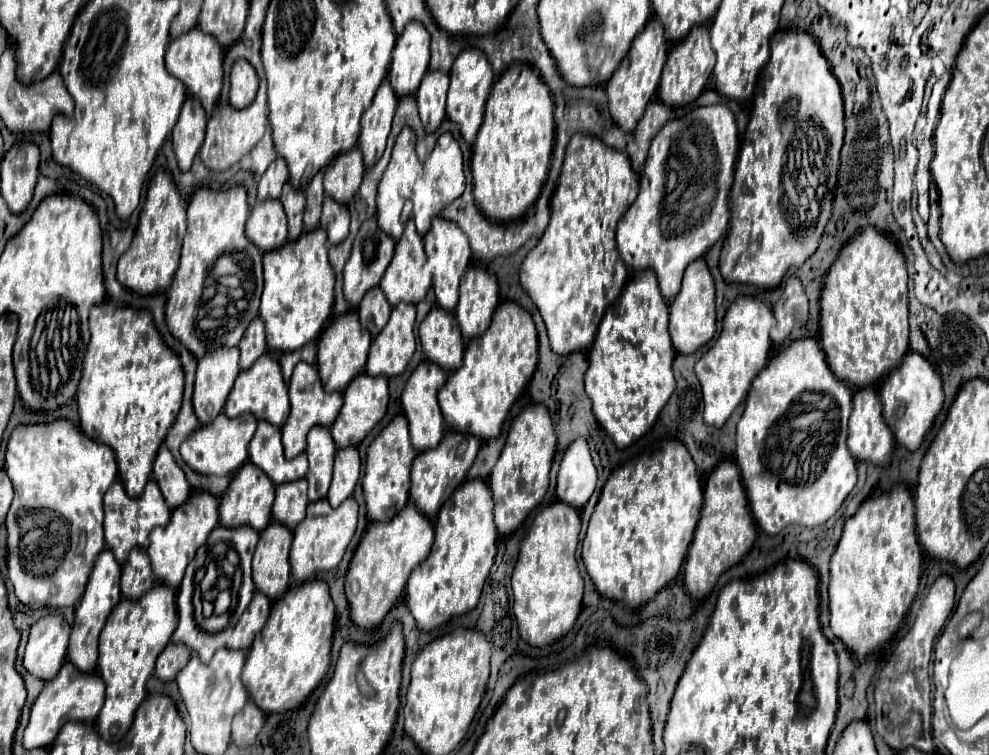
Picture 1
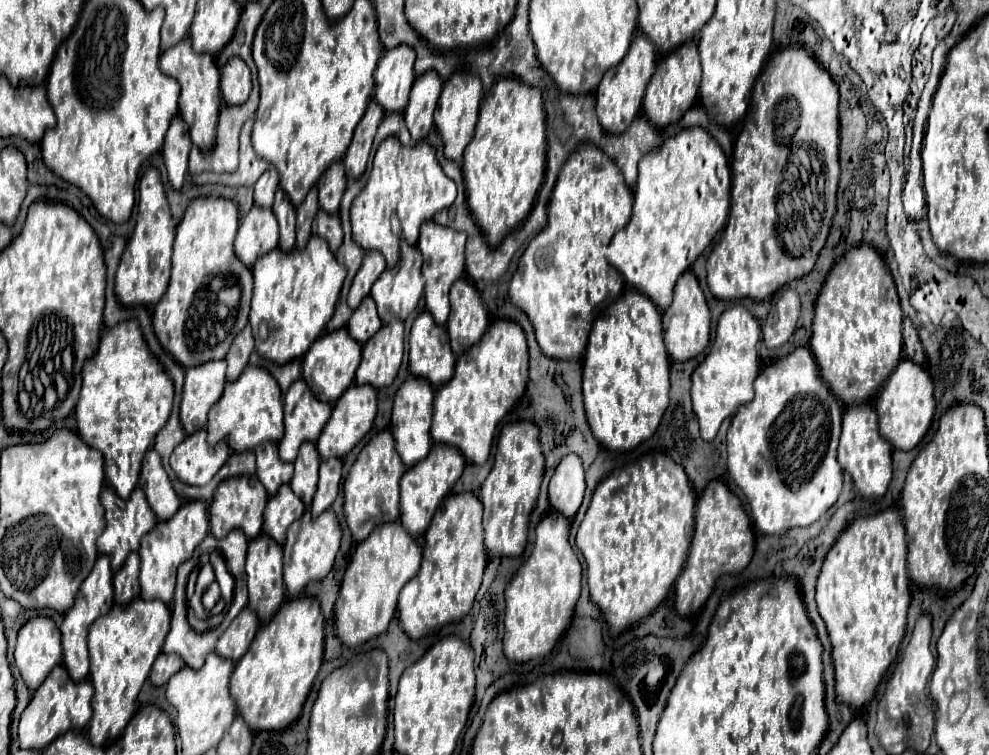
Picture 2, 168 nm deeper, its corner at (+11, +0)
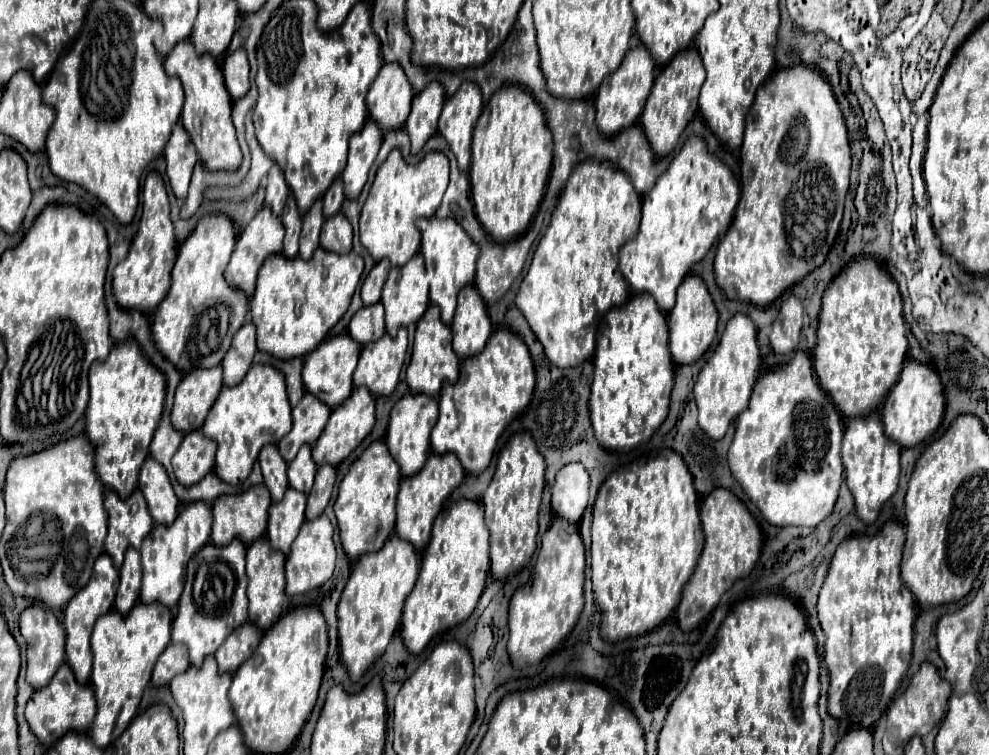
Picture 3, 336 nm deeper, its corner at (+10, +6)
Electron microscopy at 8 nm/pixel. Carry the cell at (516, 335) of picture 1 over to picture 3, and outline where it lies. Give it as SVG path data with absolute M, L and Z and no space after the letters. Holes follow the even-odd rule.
M499 329L495 331L485 349L473 357L467 357L461 363L461 377L457 383L445 383L445 387L441 389L441 397L439 397L439 419L433 427L433 435L431 435L431 447L433 451L453 451L459 455L461 465L465 467L467 473L481 473L487 469L487 465L491 463L495 445L499 435L503 433L503 429L507 427L507 423L517 417L531 401L533 395L533 387L535 387L535 369L533 369L533 361L529 355L527 345L523 343L523 339L513 333L511 329Z

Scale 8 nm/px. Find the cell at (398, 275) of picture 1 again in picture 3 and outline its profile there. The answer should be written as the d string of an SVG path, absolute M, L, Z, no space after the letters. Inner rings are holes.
M421 253L413 255L401 269L389 271L389 277L381 291L381 303L385 307L385 323L387 323L389 335L395 335L397 327L407 327L407 325L419 321L419 317L425 313L425 309L429 305L427 291L429 291L429 283L427 283L425 263L421 259Z

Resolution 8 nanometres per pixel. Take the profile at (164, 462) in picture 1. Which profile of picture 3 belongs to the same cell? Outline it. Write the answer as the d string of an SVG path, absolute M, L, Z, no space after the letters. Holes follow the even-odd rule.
M147 457L141 467L139 489L149 505L149 513L153 515L155 523L173 523L177 517L179 499L171 487L167 471L153 457Z

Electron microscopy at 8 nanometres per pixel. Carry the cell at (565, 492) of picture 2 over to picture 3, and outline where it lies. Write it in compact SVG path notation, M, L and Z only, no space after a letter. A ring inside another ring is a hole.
M567 463L555 477L551 489L551 507L555 515L579 523L589 499L589 475L581 463Z

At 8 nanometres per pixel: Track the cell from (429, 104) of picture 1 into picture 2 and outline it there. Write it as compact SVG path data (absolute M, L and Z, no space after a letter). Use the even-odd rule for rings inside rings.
M436 71L424 73L414 81L410 103L404 109L404 121L412 135L412 139L420 141L434 129L434 109L438 105L438 97L442 91L442 79Z

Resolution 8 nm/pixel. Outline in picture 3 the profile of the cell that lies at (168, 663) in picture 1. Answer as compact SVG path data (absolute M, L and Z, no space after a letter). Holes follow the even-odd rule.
M169 645L157 659L151 683L153 685L167 685L175 675L183 673L189 667L189 655L181 645Z

